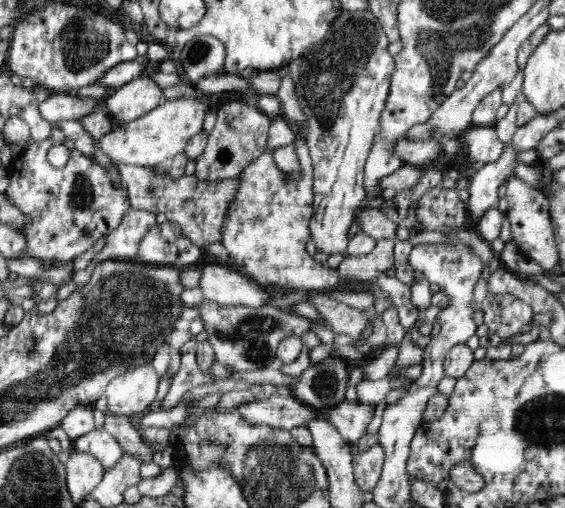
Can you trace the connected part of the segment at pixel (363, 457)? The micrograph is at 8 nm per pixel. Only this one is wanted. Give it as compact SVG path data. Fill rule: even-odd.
M380 443L372 445L354 459L353 473L355 481L362 491L373 492L378 480L380 480L383 464L384 449Z

